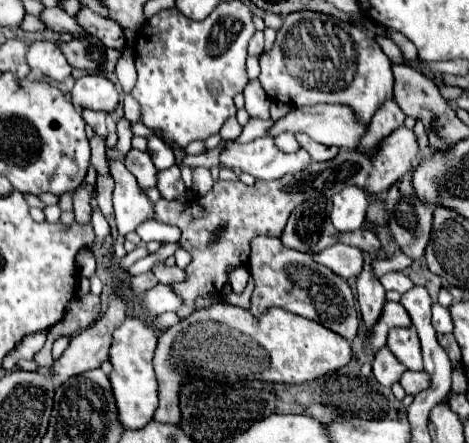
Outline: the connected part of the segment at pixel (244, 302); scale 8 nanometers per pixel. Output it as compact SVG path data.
M249 275L249 281L247 288L244 290L244 292L240 295L229 295L229 296L224 296L223 299L227 304L233 305L233 306L238 306L244 309L248 309L250 307L250 302L251 302L251 295L254 290L254 280L251 275Z

